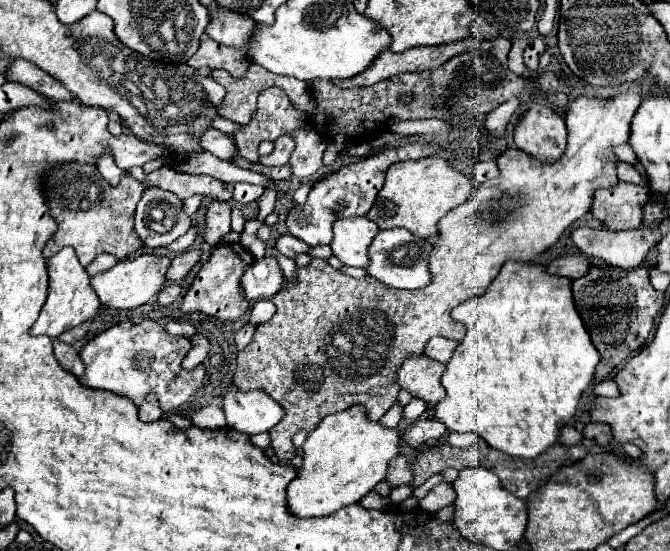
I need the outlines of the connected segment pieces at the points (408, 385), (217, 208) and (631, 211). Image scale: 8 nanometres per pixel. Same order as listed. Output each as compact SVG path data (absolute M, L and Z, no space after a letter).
M427 354L407 356L399 368L397 382L415 398L425 400L429 406L435 406L445 396L445 388L441 384L443 372L445 366L437 360L431 360Z
M213 202L207 208L207 222L205 222L205 242L209 246L217 246L221 236L229 232L231 222L231 208L227 202Z
M619 182L613 190L599 190L595 194L591 214L611 230L629 230L639 228L641 224L641 206L649 200L649 190Z

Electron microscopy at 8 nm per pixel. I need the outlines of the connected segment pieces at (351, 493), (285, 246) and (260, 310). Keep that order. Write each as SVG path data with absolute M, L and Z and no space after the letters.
M353 404L337 414L327 416L307 438L303 444L303 466L299 468L299 476L287 488L287 506L299 518L321 518L329 516L345 506L359 502L365 494L369 494L377 482L381 482L387 474L389 462L399 456L401 434L397 428L387 428L381 422L373 422L367 416L363 406Z
M285 234L285 236L281 236L279 240L277 240L277 246L275 246L283 256L287 256L287 258L295 258L295 256L299 256L299 254L307 254L309 252L309 244L303 244L303 240L297 240L295 236L291 236L291 234Z
M257 300L257 302L253 304L253 308L251 308L251 318L249 318L249 322L257 326L257 324L263 324L263 322L271 320L273 314L275 314L275 304L273 304L271 300Z

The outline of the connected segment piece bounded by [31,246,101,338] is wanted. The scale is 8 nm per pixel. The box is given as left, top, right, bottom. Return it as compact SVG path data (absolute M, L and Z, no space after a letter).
M71 246L63 248L53 258L49 258L47 268L49 268L49 296L47 296L45 306L41 308L37 322L31 328L31 334L33 336L47 334L51 338L57 338L59 334L75 328L77 324L81 324L81 322L89 320L93 314L97 314L101 304L99 304L99 296L95 296L95 290L91 288L91 276L79 264L75 250L71 250Z

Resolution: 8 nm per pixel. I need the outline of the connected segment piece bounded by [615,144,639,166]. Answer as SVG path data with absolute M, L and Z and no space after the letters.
M623 144L623 146L619 146L619 148L615 148L617 152L617 156L623 160L623 162L627 162L627 164L631 164L631 166L635 166L635 164L639 164L639 160L637 160L637 156L633 154L635 150L629 146L629 144Z

